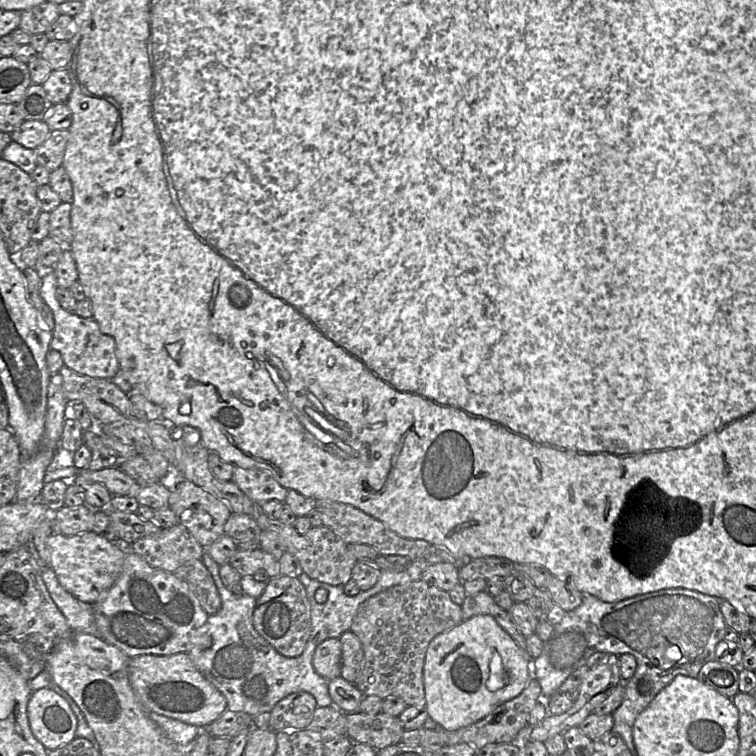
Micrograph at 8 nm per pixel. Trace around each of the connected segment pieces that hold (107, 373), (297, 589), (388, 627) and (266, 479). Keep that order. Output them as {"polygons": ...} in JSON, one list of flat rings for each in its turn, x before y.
{"polygons":[[[43,270,40,296,54,316,51,349,57,350,64,365,76,373,111,380,120,369,113,337,104,333,94,318,83,318,75,312,65,310,56,298,57,289,58,282,54,271]],[[279,575,270,578,262,594,256,599,252,624,255,630,281,655,300,656,311,634,310,603,298,577]],[[423,579,392,586,373,595,359,606,350,628,361,642,364,653,362,667,354,685,364,696,374,695,381,699,396,696,402,698,408,706,424,707,423,668,427,647,437,635,462,621,462,607,451,600,449,592,429,585]],[[236,466,231,481,255,503,286,499,288,490,265,470]]]}

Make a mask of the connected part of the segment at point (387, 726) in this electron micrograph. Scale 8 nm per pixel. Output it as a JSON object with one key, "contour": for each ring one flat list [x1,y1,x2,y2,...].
{"contour":[[362,712,345,713,346,735,353,743,368,744,374,749,396,745,404,727,398,717,385,713,368,715]]}

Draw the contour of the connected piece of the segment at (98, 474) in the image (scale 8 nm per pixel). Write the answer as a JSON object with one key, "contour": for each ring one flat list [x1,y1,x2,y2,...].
{"contour":[[118,467,104,468,98,471,79,470,79,474,88,481,102,484,113,496,135,497,140,486]]}

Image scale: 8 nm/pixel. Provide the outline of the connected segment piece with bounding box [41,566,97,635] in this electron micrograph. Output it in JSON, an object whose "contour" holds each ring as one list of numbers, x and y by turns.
{"contour":[[52,568,41,570,41,577,50,598,64,616,73,632,97,635,92,605,84,603,67,592,59,583]]}

